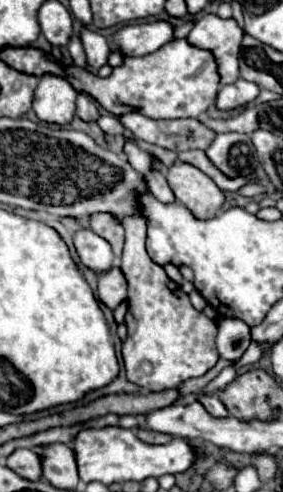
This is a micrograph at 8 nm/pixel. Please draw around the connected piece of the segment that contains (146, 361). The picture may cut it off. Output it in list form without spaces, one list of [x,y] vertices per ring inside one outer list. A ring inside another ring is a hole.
[[[125,217],[125,247],[121,257],[121,271],[129,285],[129,309],[125,315],[127,339],[123,343],[123,363],[127,379],[149,391],[175,389],[189,377],[207,373],[219,359],[215,337],[217,323],[205,313],[197,311],[189,301],[187,293],[181,291],[163,271],[155,265],[145,251],[147,225],[143,217]]]

